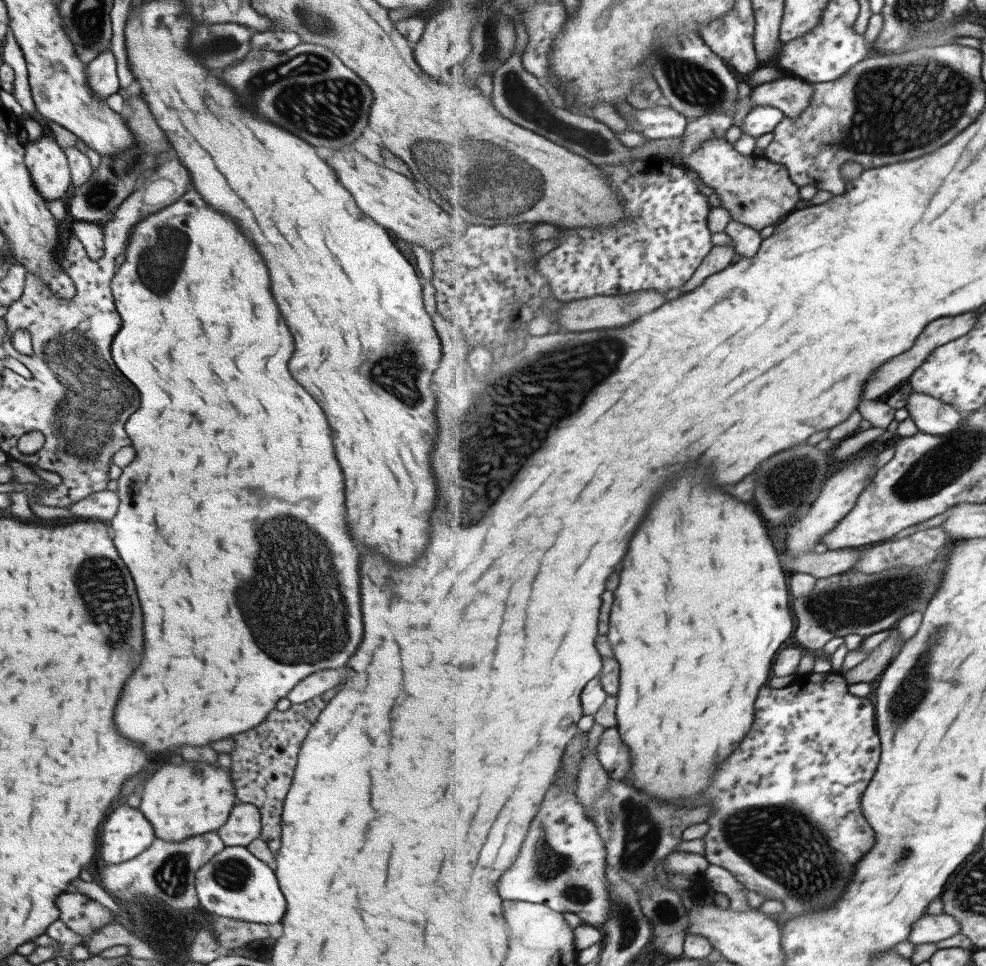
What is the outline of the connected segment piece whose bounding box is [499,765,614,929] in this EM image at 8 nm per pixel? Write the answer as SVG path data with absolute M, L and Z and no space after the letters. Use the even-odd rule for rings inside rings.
M562 765L535 817L535 826L531 826L519 862L499 884L500 895L506 902L547 905L560 913L572 912L580 917L582 924L602 929L610 920L614 906L607 880L606 840L595 822L587 818L583 802L577 796L578 777L567 779L565 774L565 765Z

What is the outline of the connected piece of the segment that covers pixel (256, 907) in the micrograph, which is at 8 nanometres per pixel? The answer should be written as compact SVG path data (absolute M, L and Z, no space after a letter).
M224 846L195 871L194 890L201 912L259 925L280 922L286 900L278 888L274 871L255 858L244 846Z

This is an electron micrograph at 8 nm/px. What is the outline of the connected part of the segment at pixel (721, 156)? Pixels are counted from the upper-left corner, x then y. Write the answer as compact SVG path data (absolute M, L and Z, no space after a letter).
M713 137L703 142L683 162L698 173L705 185L711 187L721 200L721 206L731 214L731 220L746 224L755 230L776 226L793 213L801 202L800 186L791 178L788 168L771 162L764 156L745 156L725 137Z

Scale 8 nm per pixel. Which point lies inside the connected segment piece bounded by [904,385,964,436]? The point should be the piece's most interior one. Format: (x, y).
(932, 416)

